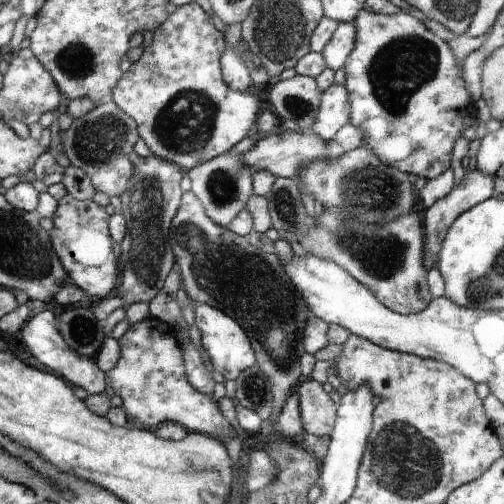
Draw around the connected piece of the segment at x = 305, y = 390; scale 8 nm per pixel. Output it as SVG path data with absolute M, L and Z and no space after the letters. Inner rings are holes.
M310 377L300 382L294 392L299 395L305 433L330 437L335 430L338 404L330 399L319 382Z

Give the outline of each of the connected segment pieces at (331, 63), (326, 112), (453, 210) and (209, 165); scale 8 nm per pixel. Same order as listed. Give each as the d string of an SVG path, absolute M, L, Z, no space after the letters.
M342 23L336 27L332 38L322 50L326 66L336 72L346 64L348 55L354 50L356 40L356 28L354 23Z
M332 85L322 93L320 108L316 116L315 124L311 131L317 130L324 142L333 140L338 130L350 120L350 104L348 104L348 91L344 85Z
M475 169L465 172L464 178L460 180L460 184L456 184L454 188L444 197L434 202L426 210L422 211L424 217L424 226L426 227L426 255L425 263L428 270L436 267L434 264L439 260L439 253L442 250L443 241L446 240L448 228L455 224L456 218L467 210L474 209L482 201L487 201L493 196L494 177L484 174L483 171Z
M221 154L220 158L204 162L187 171L187 174L191 181L191 191L199 198L207 214L222 227L227 227L242 212L250 194L254 192L254 179L241 154Z

